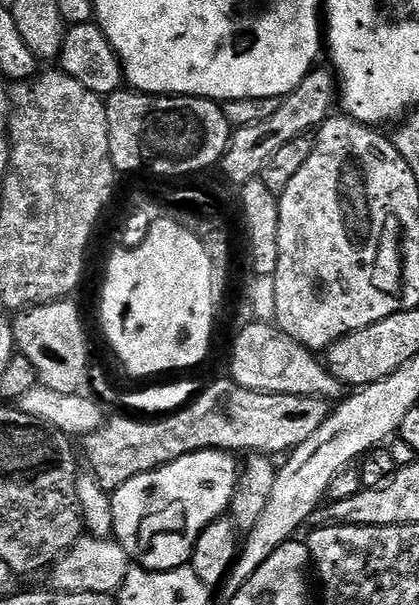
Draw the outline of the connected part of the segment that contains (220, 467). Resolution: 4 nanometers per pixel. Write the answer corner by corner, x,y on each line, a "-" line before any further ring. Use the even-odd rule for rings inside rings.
202,449
181,455
181,459
173,459
159,469
129,479
129,483
111,493
114,540
119,542
119,546
138,568
150,569
152,573
184,568
201,531
205,531
207,525
220,520
230,510
235,484
239,482
241,472
240,462
235,462
231,457
234,456
230,452
221,449

